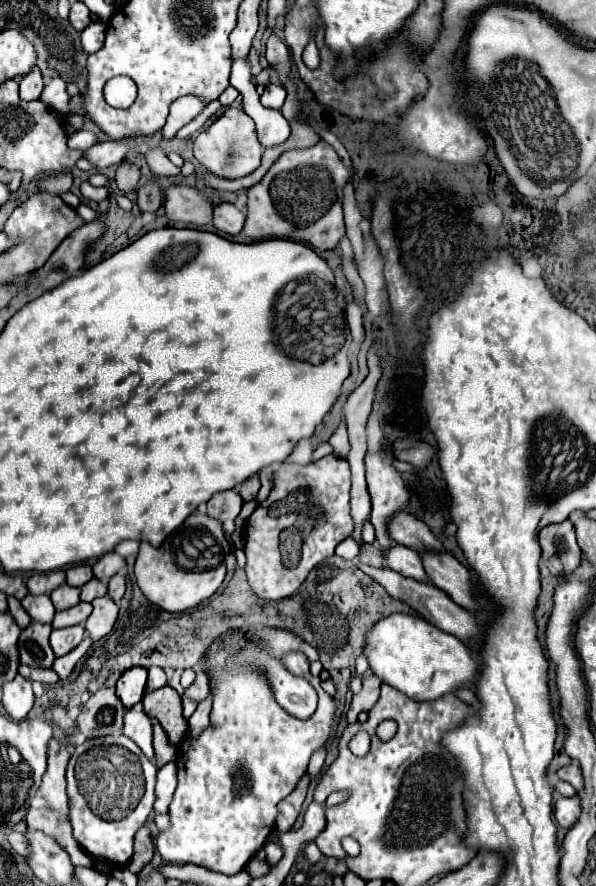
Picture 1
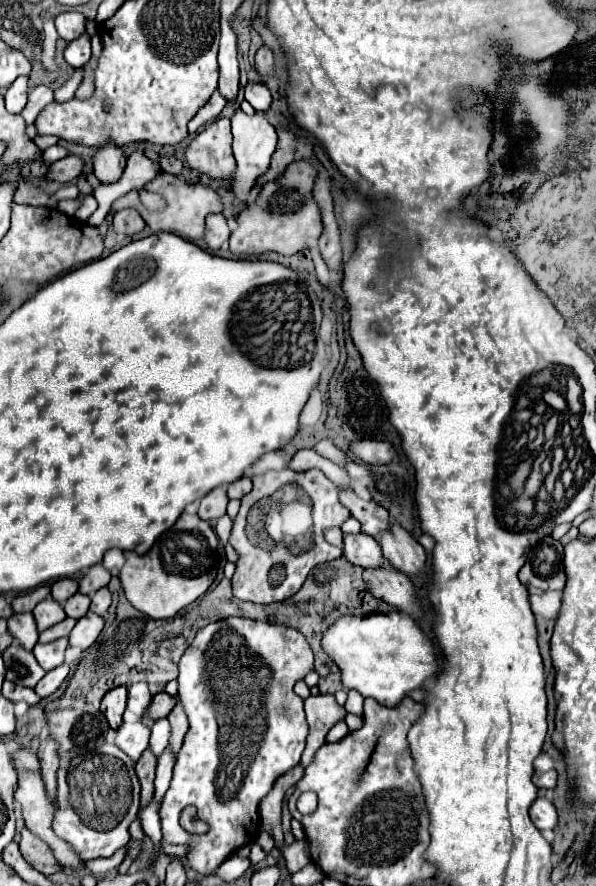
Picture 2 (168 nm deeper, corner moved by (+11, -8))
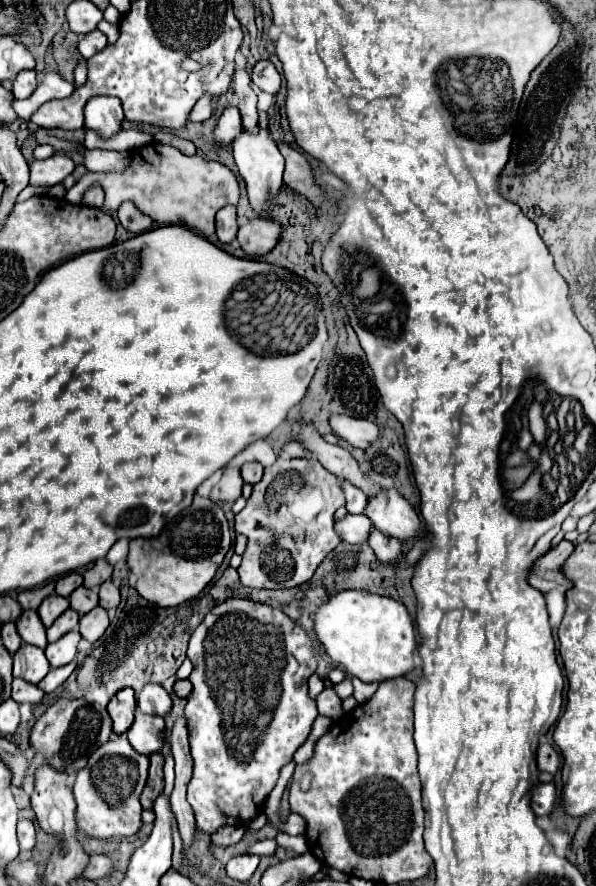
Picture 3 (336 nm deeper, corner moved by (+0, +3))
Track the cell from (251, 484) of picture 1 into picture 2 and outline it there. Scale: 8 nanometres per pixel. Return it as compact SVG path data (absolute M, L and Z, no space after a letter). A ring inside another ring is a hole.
M243 476L241 480L229 484L229 498L237 498L237 500L241 500L249 490L251 490L251 480L249 480L247 476Z

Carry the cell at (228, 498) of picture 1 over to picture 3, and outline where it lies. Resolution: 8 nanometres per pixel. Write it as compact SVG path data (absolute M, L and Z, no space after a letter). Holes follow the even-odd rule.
M224 467L222 479L214 485L210 499L212 501L236 501L242 495L242 477L240 477L240 469L238 467Z

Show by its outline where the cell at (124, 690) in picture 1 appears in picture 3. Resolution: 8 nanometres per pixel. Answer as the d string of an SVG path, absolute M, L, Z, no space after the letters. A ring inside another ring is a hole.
M122 689L110 699L108 713L112 717L114 733L120 735L130 729L130 725L134 721L134 709L136 709L136 697L134 697L132 689Z

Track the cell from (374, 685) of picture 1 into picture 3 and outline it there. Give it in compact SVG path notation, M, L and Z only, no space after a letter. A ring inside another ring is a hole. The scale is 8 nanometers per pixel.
M352 679L352 685L354 685L354 699L358 703L368 701L368 697L372 697L376 693L376 689L378 689L378 683L376 681L374 683L364 683L360 679Z

